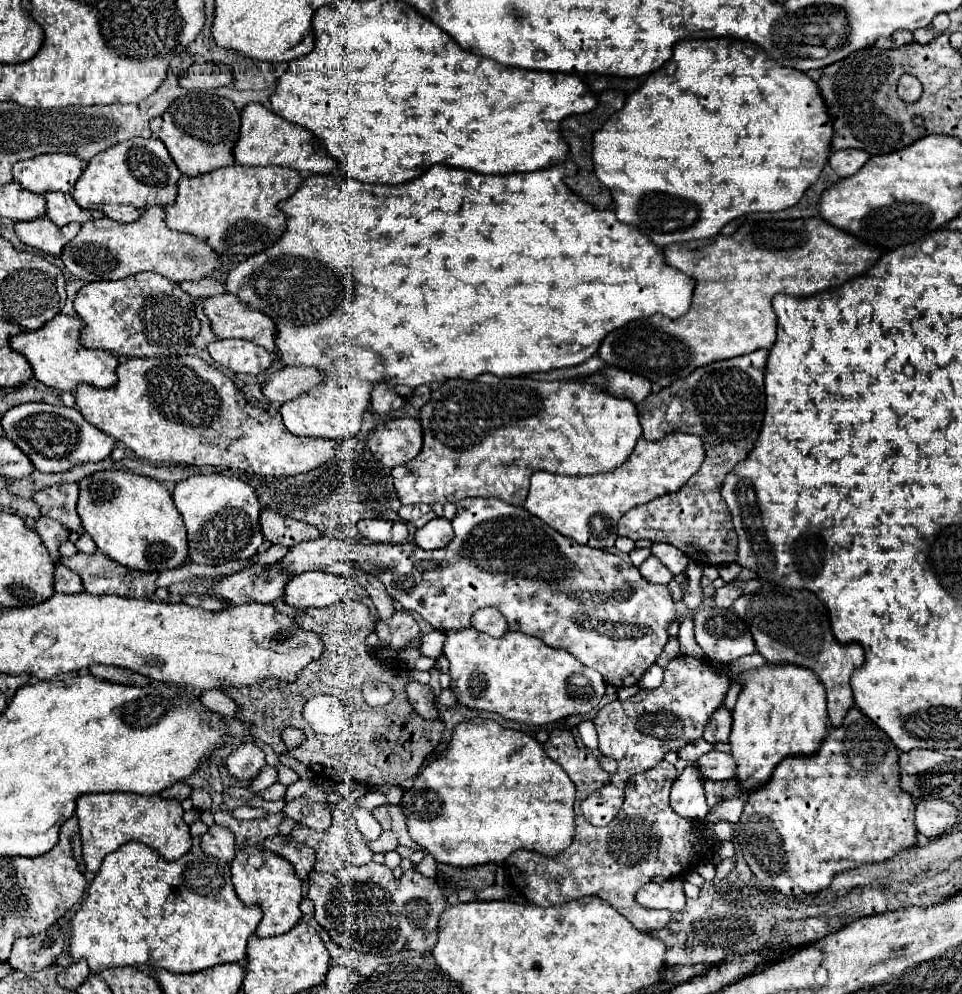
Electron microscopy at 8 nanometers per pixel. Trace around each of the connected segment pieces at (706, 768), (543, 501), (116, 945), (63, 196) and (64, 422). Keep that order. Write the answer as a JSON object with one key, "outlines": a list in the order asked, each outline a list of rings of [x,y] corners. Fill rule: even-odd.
{"outlines":[[[[709,751],[705,755],[701,755],[695,761],[695,767],[699,769],[703,779],[713,779],[713,781],[725,781],[731,779],[735,773],[735,761],[729,753],[721,753],[721,751]]],[[[673,431],[659,441],[645,441],[641,437],[627,461],[615,471],[595,475],[557,475],[549,471],[533,473],[525,509],[577,543],[607,549],[613,547],[617,539],[617,521],[629,509],[679,491],[701,467],[703,459],[705,447],[699,435]]],[[[131,841],[103,859],[99,873],[87,891],[85,903],[71,919],[69,955],[73,963],[85,959],[95,975],[105,969],[127,965],[147,965],[171,973],[197,973],[215,965],[243,961],[247,939],[255,933],[259,921],[261,909],[247,907],[239,901],[227,863],[197,851],[189,851],[177,861],[165,861],[151,847]]],[[[51,193],[45,195],[45,199],[47,199],[47,217],[59,227],[65,227],[69,223],[83,225],[93,219],[91,211],[81,209],[69,193]]],[[[23,403],[11,407],[1,417],[1,425],[5,429],[5,437],[13,441],[31,459],[35,469],[45,473],[61,473],[81,463],[103,461],[115,447],[115,441],[91,423],[87,423],[77,409],[63,405]]]]}

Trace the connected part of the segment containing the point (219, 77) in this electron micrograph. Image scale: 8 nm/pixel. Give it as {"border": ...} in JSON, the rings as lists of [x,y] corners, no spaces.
{"border":[[[215,63],[191,65],[187,75],[179,79],[179,85],[185,89],[215,89],[233,83],[233,73],[229,67],[219,67]]]}

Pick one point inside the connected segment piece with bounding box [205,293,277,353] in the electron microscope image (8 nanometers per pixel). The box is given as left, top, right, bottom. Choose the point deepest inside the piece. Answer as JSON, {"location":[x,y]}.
{"location":[230,317]}

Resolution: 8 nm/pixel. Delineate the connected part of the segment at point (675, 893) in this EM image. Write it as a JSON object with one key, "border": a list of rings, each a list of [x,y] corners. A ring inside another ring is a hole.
{"border":[[[667,879],[663,883],[647,883],[643,885],[635,901],[645,909],[667,909],[667,911],[681,911],[685,907],[685,893],[681,879]]]}

